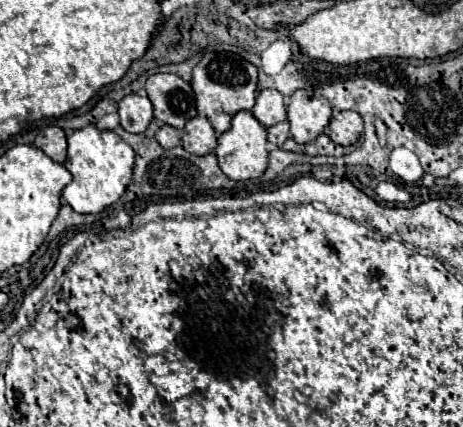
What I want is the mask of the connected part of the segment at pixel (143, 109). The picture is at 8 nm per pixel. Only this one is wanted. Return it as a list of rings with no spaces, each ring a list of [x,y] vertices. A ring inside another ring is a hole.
[[[126,95],[118,103],[118,115],[120,115],[120,125],[128,133],[142,133],[154,119],[152,115],[152,103],[146,95]]]

